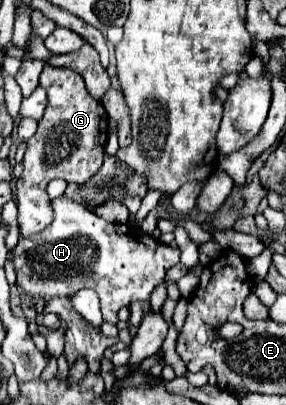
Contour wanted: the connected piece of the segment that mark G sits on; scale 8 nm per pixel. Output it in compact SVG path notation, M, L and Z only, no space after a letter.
M44 66L40 86L48 92L48 106L36 134L28 140L28 150L22 162L24 172L16 182L20 236L34 236L52 224L52 204L46 194L48 182L64 178L74 184L86 184L104 162L104 144L108 138L108 116L104 106L88 94L78 72Z

